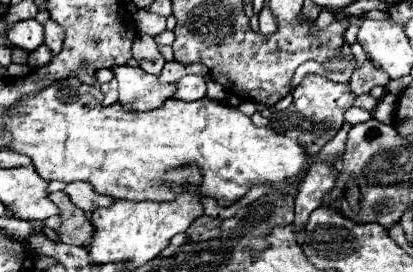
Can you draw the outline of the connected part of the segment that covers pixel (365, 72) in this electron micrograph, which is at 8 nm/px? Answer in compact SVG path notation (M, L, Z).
M366 60L360 68L354 70L354 74L350 78L350 88L358 96L358 94L370 92L374 86L386 86L388 80L390 78L386 76L386 72L382 72L380 68L374 68L374 64L370 60Z

